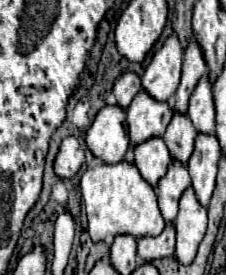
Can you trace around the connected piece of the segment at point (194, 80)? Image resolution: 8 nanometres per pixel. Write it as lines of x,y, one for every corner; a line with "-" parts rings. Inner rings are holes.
193,41
193,43
189,43
189,47
185,51
185,61
183,61
183,71
181,71
181,83
179,83
175,99
173,99
173,107
171,109
175,113
185,115
189,97
191,97
195,85
199,83
199,79
205,73
207,73
207,65
205,65
205,59
203,59
203,51

